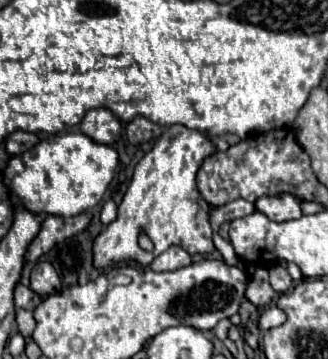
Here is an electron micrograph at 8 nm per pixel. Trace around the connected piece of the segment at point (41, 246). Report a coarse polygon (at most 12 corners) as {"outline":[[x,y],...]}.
{"outline":[[46,215],[24,259],[38,261],[56,243],[84,231],[88,215]]}

